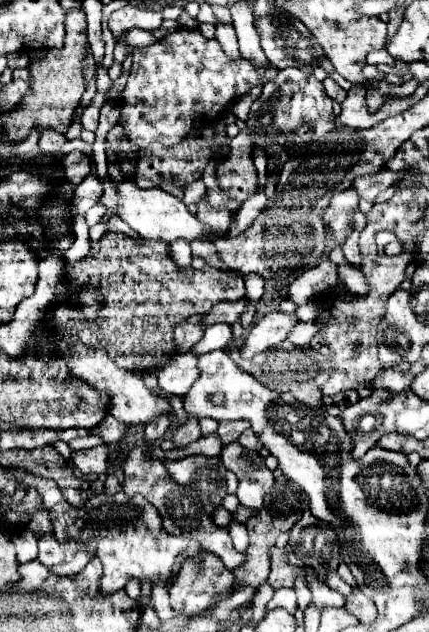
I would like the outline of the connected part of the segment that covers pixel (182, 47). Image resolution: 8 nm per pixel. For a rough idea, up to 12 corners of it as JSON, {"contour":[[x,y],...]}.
{"contour":[[178,29],[134,49],[120,121],[172,147],[274,65]]}

